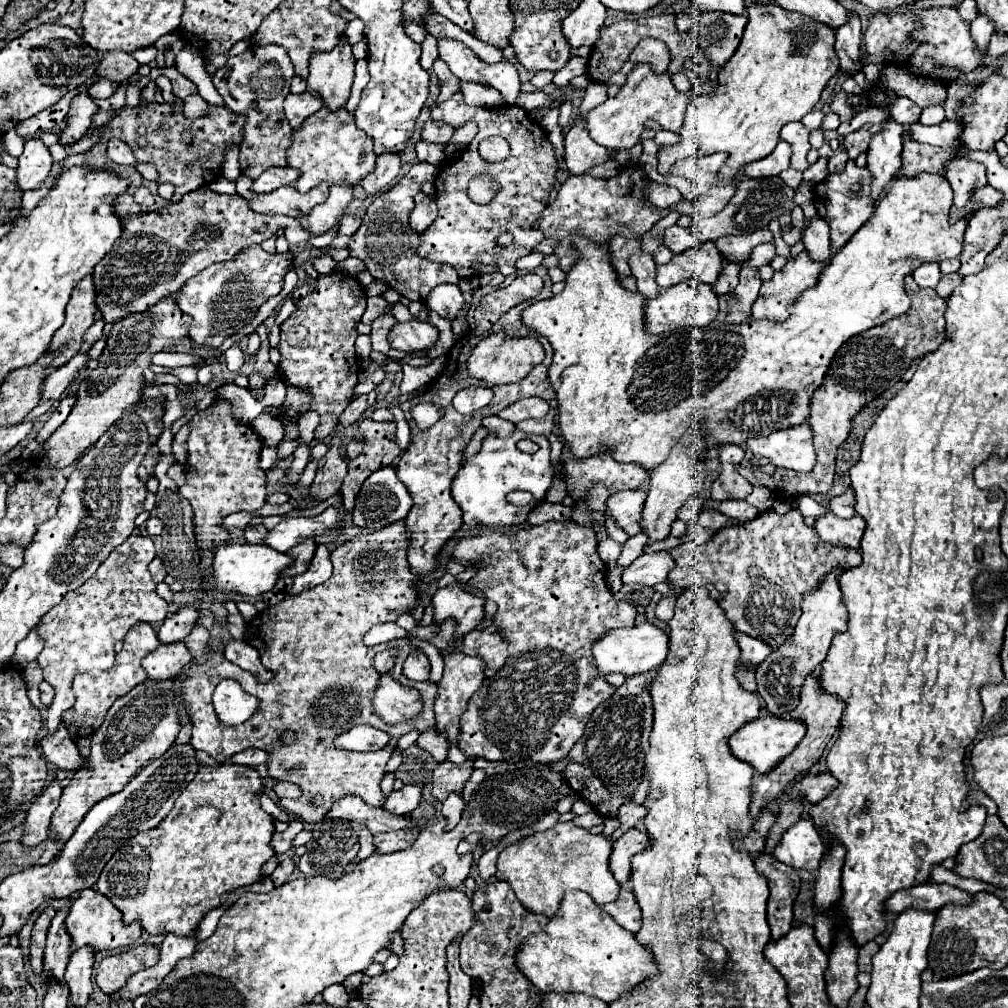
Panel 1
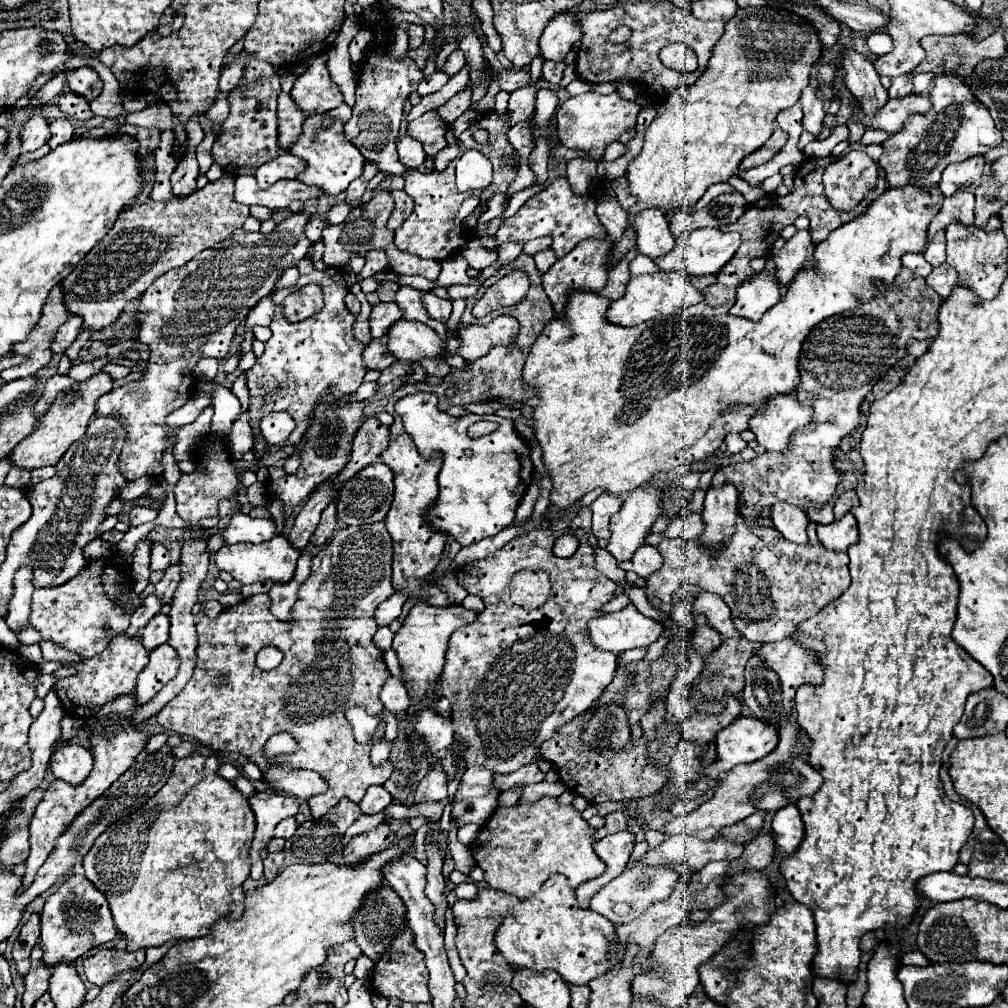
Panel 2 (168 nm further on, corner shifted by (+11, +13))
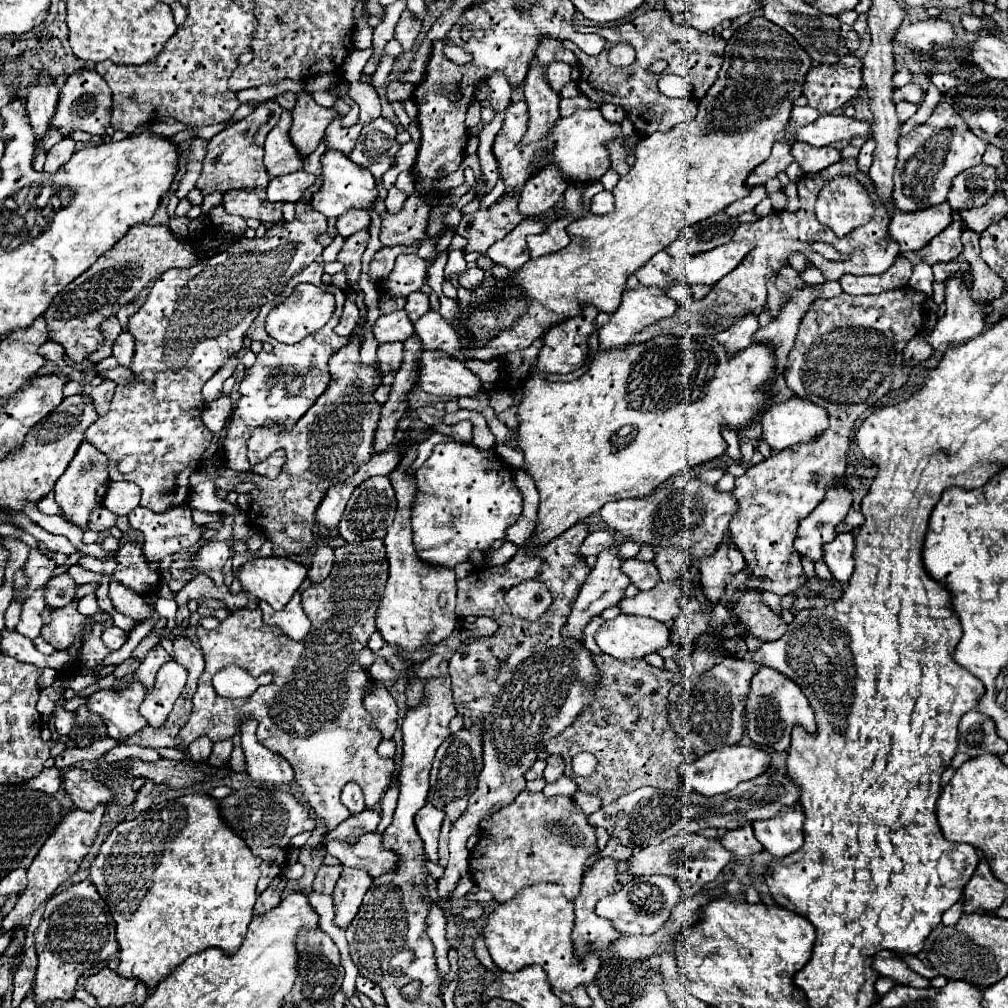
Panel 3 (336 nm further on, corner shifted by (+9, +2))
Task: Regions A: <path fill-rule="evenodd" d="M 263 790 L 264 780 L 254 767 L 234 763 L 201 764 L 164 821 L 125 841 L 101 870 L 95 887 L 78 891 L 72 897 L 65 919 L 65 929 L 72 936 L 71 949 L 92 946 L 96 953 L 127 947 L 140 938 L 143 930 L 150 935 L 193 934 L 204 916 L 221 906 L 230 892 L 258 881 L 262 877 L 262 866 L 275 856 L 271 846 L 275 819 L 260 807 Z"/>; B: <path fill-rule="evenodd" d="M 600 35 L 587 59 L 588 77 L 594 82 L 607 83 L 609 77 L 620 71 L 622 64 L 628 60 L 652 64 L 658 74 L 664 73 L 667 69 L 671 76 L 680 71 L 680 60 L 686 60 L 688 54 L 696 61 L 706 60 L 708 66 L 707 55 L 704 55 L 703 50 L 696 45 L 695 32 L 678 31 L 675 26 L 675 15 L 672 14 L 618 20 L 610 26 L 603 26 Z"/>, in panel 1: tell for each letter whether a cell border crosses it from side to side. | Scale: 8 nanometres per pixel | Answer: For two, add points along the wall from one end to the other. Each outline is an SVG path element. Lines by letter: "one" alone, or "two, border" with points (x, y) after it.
A: two, border (94, 888), (122, 914), (122, 921), (125, 924), (137, 920), (143, 929)
B: two, border (628, 59), (627, 55), (644, 37), (657, 37), (664, 43), (670, 54), (667, 68)

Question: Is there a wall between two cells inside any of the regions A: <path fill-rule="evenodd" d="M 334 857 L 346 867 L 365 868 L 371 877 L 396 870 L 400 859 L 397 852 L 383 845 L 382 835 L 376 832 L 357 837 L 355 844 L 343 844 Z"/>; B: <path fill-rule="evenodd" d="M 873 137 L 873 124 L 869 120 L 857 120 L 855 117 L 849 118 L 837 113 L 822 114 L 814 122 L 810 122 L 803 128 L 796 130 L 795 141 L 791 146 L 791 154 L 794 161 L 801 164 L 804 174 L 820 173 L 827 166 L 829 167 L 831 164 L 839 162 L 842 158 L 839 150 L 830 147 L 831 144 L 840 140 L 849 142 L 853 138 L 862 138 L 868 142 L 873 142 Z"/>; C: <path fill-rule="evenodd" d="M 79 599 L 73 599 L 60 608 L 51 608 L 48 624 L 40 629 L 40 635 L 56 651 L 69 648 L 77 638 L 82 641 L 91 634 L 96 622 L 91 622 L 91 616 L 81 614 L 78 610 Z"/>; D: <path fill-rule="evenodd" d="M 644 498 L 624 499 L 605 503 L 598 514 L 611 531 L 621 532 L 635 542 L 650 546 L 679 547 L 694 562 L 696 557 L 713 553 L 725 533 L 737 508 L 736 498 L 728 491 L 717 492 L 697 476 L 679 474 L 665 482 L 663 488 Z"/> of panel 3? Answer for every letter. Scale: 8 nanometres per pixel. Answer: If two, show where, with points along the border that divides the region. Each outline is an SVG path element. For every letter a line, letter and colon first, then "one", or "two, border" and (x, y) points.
A: one
B: two, border (795, 140), (801, 140), (816, 146), (829, 147)
C: one
D: one

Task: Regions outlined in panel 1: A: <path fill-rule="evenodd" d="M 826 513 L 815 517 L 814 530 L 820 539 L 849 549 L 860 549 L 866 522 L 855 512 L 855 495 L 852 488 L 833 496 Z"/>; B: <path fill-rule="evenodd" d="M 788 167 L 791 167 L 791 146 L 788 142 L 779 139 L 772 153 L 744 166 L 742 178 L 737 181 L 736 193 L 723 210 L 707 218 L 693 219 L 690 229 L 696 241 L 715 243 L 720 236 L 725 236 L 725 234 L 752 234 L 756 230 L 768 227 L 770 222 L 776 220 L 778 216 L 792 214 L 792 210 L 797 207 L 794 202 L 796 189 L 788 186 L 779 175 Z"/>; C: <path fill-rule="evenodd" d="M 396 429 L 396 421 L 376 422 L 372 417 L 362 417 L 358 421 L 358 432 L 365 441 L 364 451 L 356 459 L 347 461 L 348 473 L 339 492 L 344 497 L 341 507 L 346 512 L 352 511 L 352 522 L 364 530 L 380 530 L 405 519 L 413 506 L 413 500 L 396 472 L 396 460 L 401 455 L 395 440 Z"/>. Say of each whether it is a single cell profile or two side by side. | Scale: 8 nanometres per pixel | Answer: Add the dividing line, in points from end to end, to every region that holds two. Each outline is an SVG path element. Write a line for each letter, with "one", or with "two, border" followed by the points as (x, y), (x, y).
A: two, border (828, 510), (843, 518), (857, 513)
B: two, border (779, 175), (760, 177), (742, 178)
C: two, border (395, 464), (379, 467), (361, 484), (354, 498), (352, 511)

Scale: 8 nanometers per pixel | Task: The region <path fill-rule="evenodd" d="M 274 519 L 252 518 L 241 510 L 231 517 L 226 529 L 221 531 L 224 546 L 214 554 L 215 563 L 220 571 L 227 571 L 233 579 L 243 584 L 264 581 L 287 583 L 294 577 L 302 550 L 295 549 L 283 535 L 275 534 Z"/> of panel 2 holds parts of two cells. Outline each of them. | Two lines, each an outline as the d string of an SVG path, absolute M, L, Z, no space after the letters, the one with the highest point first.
M241 510L231 517L231 522L226 529L221 531L224 545L236 543L264 543L276 537L274 519L252 518Z
M276 535L264 543L236 543L224 545L214 554L215 563L220 571L227 571L233 579L243 584L264 581L287 583L294 577L296 566L302 550L295 549L283 535Z

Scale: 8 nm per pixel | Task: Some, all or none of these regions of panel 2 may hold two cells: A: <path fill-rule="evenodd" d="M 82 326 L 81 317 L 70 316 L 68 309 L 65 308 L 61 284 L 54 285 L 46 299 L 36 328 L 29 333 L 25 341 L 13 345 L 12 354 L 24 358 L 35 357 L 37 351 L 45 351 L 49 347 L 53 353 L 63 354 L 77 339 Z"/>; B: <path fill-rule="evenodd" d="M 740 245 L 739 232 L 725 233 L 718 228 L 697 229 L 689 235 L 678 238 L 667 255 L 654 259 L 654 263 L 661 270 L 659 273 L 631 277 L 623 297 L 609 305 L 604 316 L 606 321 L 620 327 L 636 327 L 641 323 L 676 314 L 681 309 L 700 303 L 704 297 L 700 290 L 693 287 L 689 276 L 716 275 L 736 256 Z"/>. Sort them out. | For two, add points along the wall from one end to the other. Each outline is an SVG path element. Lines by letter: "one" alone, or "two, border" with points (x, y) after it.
A: two, border (69, 315), (68, 319), (54, 333), (50, 342), (51, 346)
B: two, border (661, 271), (678, 270), (683, 271), (688, 276)

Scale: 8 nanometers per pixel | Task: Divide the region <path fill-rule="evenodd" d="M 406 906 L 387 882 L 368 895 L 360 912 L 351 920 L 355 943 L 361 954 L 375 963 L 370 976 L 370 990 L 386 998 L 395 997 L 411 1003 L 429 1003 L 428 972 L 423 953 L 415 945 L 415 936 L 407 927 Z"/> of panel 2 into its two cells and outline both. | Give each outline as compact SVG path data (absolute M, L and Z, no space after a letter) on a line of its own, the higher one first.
M387 882L368 895L360 912L351 920L355 943L361 949L361 954L369 957L373 963L378 963L387 952L390 952L394 937L401 934L407 927L406 906Z
M410 928L401 930L394 937L390 952L375 964L370 976L370 990L386 998L395 997L411 1003L429 1003L432 998L427 988L428 972L423 953L415 945L415 936Z

